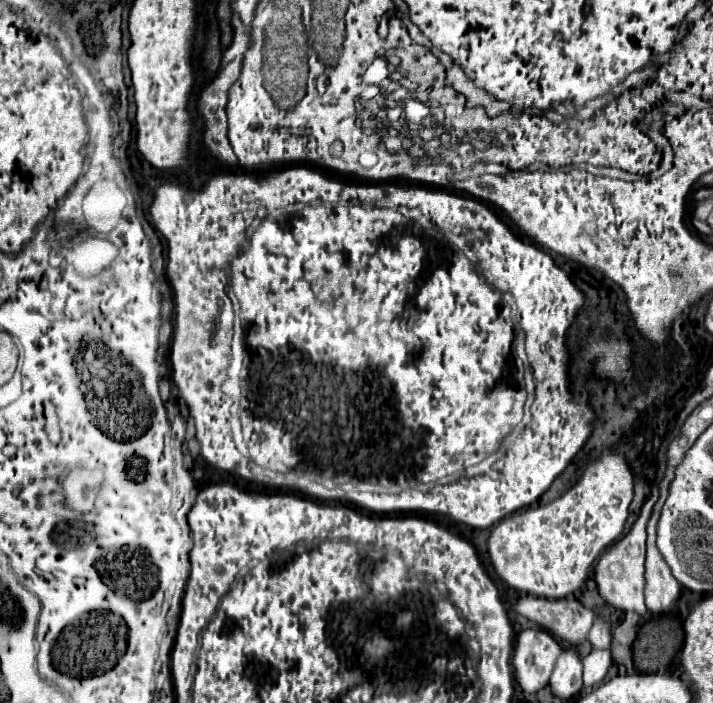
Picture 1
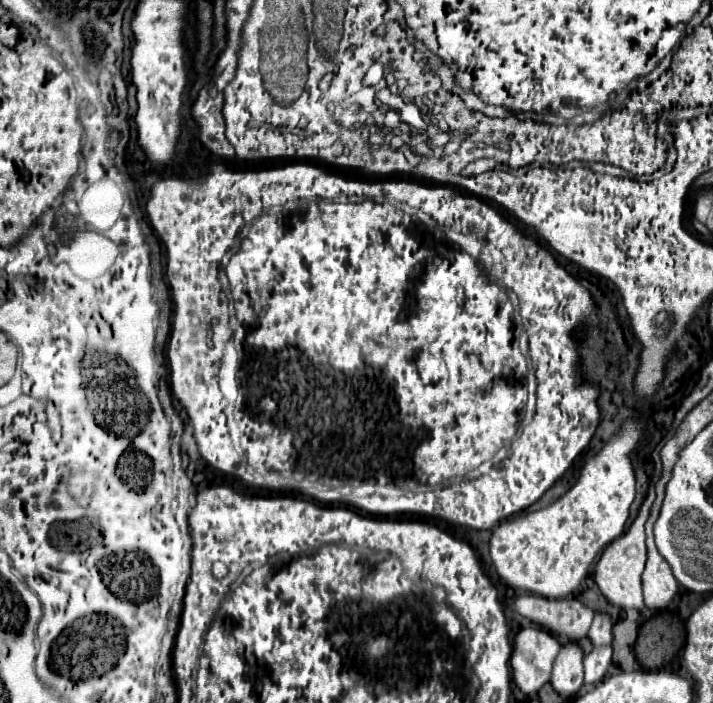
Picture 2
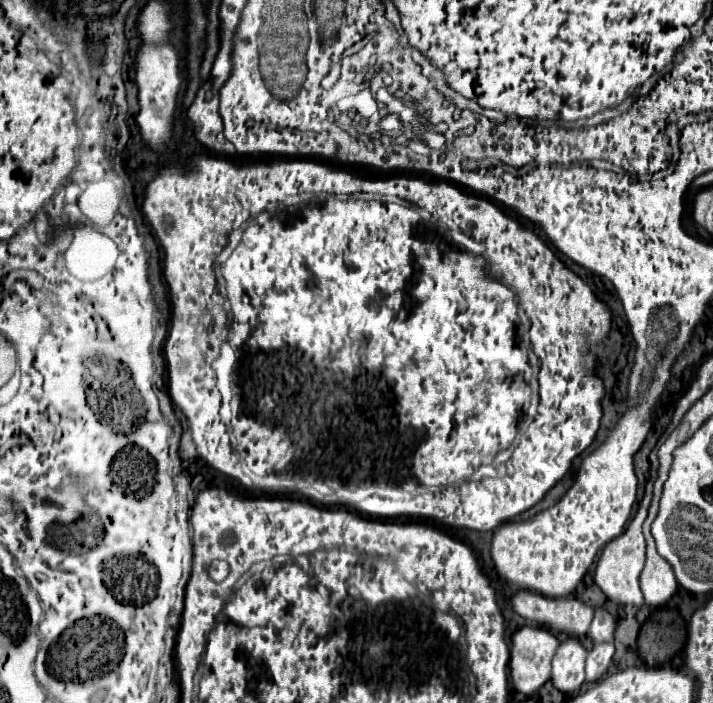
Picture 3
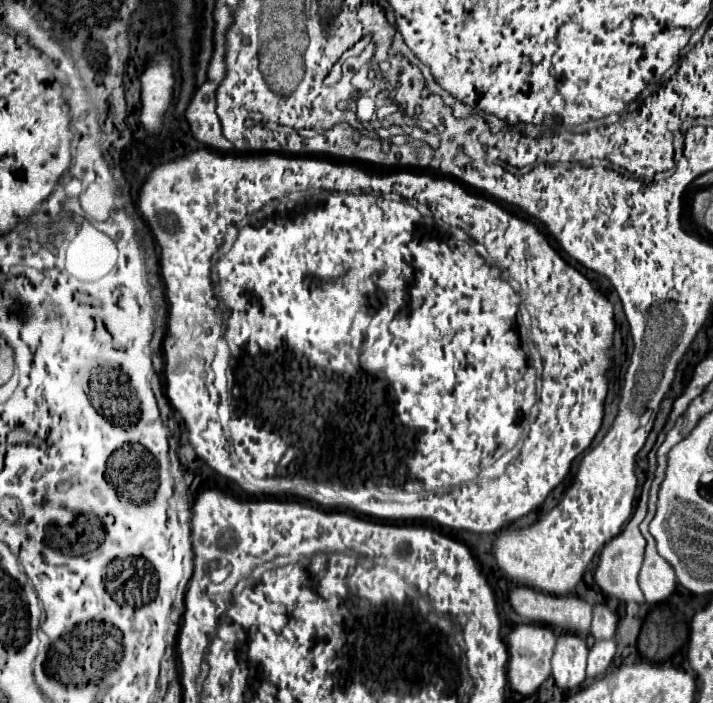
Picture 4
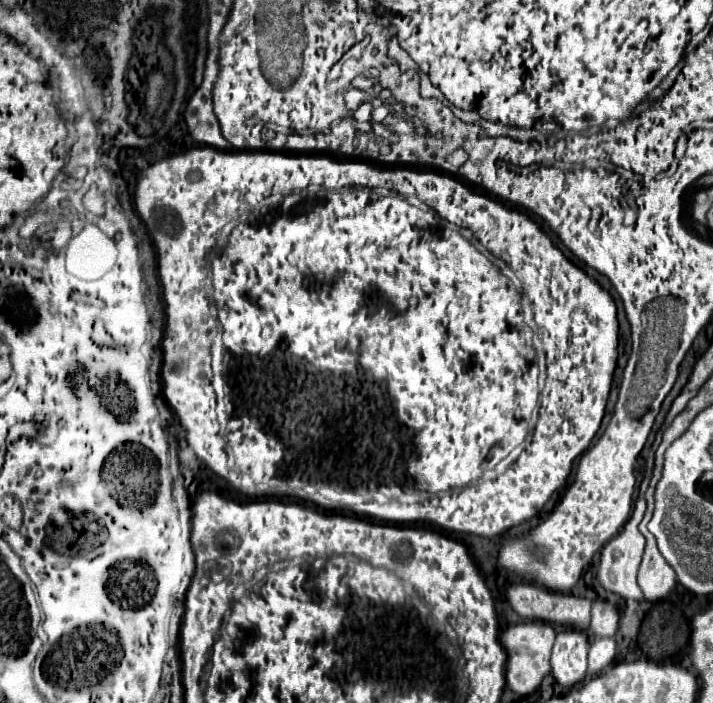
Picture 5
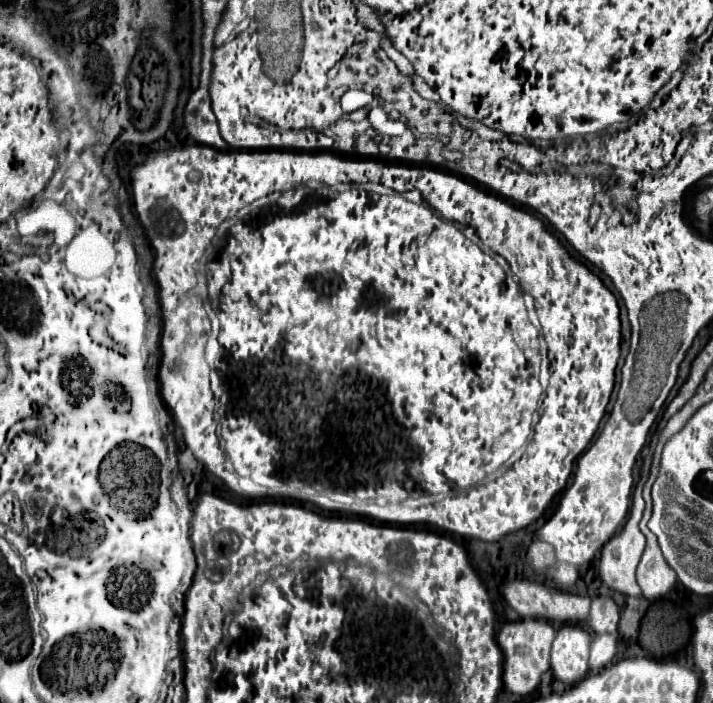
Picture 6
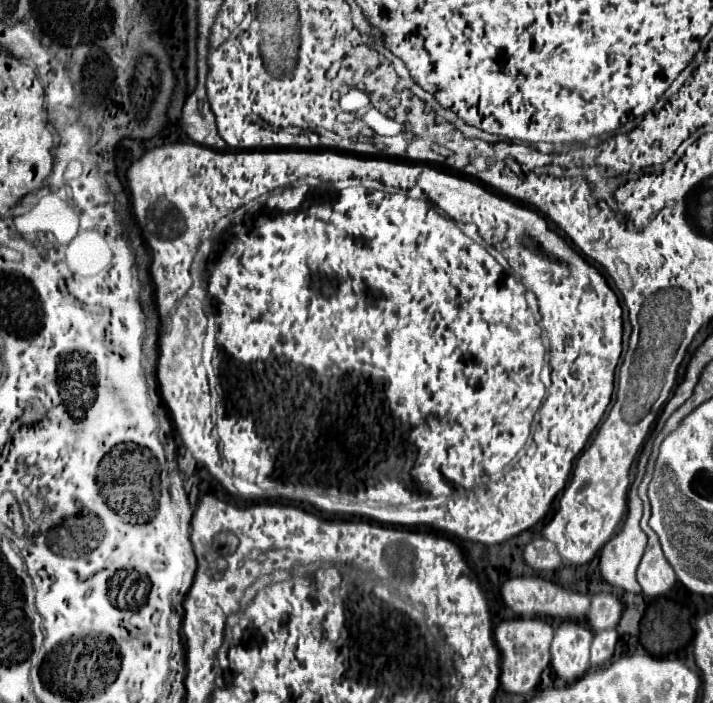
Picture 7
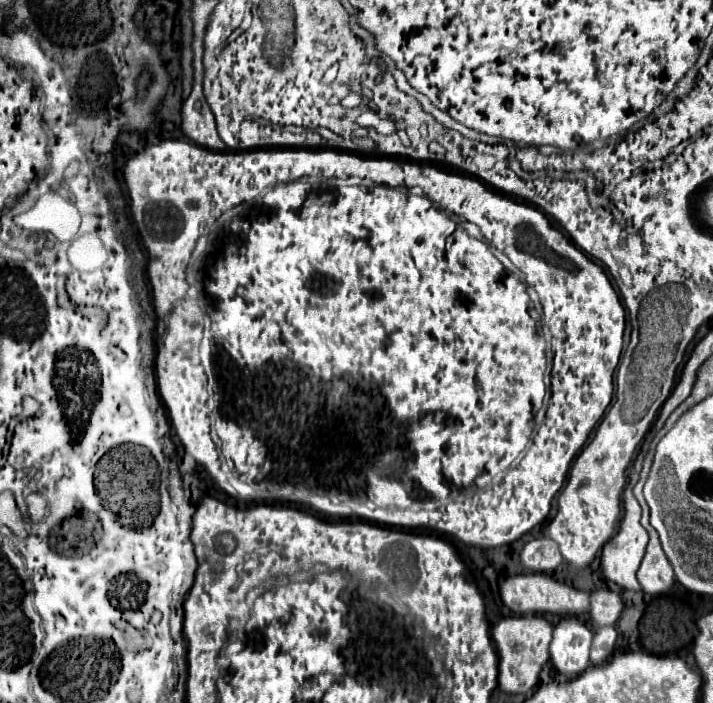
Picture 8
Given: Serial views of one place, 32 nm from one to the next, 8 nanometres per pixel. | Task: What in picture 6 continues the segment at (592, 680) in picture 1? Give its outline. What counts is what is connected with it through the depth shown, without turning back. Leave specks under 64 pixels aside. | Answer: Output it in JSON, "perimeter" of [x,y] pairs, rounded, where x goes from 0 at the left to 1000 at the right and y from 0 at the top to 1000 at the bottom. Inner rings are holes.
{"perimeter":[[[836,902],[827,919],[827,953],[847,950],[864,927],[864,902]]]}

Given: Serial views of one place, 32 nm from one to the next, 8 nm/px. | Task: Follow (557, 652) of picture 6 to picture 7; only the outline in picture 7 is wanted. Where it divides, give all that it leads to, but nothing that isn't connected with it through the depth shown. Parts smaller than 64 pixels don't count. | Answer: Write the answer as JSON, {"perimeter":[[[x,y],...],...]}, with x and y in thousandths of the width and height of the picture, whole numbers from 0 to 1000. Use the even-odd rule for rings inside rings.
{"perimeter":[[[791,882],[780,893],[771,919],[777,956],[797,970],[813,964],[827,950],[827,913],[830,899],[825,893],[808,882]]]}

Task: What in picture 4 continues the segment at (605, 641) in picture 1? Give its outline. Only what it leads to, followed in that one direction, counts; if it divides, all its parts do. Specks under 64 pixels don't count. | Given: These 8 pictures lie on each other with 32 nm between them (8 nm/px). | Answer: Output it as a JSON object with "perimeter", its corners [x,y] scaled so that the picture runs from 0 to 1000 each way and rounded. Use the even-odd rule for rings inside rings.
{"perimeter":[[[836,859],[830,871],[830,890],[827,902],[842,910],[842,908],[861,908],[867,890],[867,873],[853,862],[853,859]]]}

